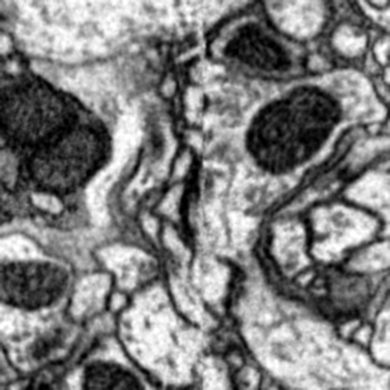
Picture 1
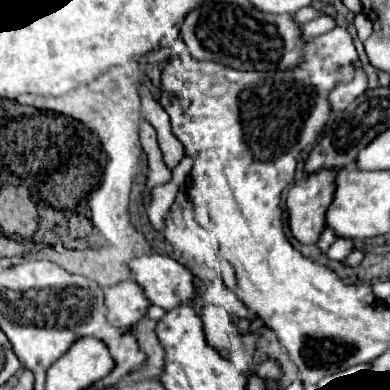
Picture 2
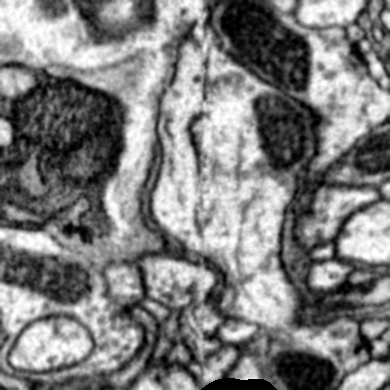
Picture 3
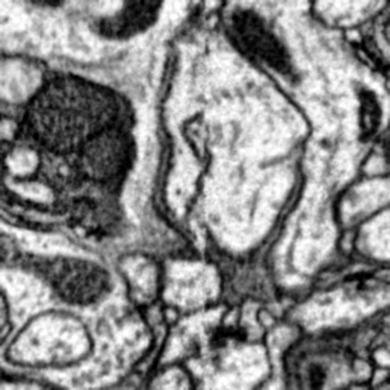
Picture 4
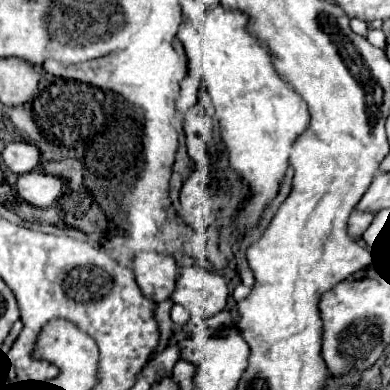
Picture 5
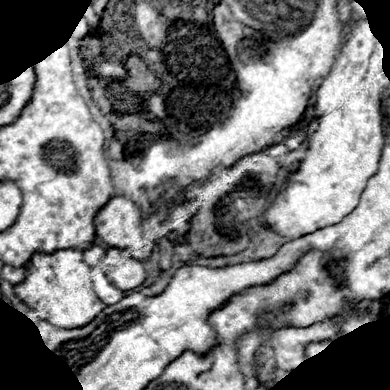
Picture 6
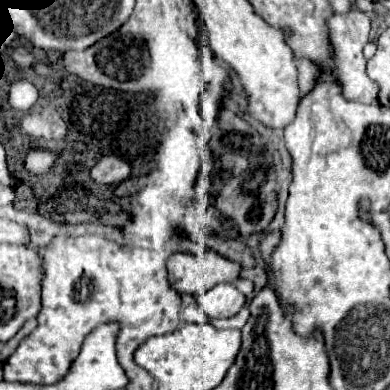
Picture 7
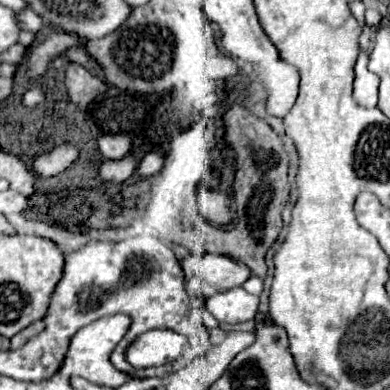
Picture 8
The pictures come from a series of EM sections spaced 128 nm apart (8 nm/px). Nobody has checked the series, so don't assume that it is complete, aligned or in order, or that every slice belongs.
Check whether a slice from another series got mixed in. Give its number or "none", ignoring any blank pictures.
none

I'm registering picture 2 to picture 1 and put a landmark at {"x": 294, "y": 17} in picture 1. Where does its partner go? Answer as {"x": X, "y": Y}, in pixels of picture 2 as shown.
{"x": 259, "y": 2}

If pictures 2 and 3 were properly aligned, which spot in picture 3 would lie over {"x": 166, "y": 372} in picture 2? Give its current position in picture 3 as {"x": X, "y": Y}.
{"x": 133, "y": 363}

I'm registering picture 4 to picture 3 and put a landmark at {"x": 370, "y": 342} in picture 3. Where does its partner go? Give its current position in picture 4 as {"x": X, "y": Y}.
{"x": 367, "y": 342}

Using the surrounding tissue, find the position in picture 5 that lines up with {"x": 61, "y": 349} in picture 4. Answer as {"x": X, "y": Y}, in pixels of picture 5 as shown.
{"x": 66, "y": 351}

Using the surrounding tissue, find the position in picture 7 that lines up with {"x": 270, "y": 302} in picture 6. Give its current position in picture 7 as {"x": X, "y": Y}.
{"x": 328, "y": 196}

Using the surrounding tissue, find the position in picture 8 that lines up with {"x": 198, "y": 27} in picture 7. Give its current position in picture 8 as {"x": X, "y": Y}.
{"x": 201, "y": 30}

